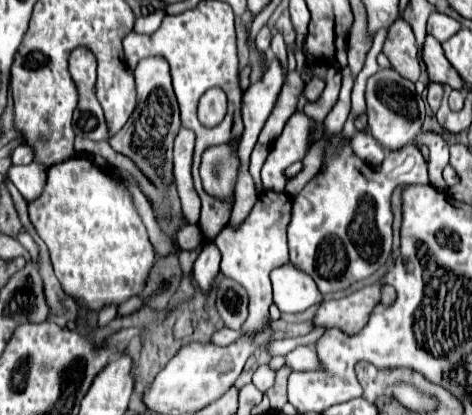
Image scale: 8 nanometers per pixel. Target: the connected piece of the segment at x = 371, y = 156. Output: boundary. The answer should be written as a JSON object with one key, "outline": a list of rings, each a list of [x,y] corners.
{"outline":[[[357,132],[351,140],[353,144],[353,150],[359,158],[363,158],[363,162],[371,164],[371,166],[377,166],[383,162],[385,158],[385,148],[379,146],[379,142],[371,136],[371,134],[365,134],[365,132]]]}

